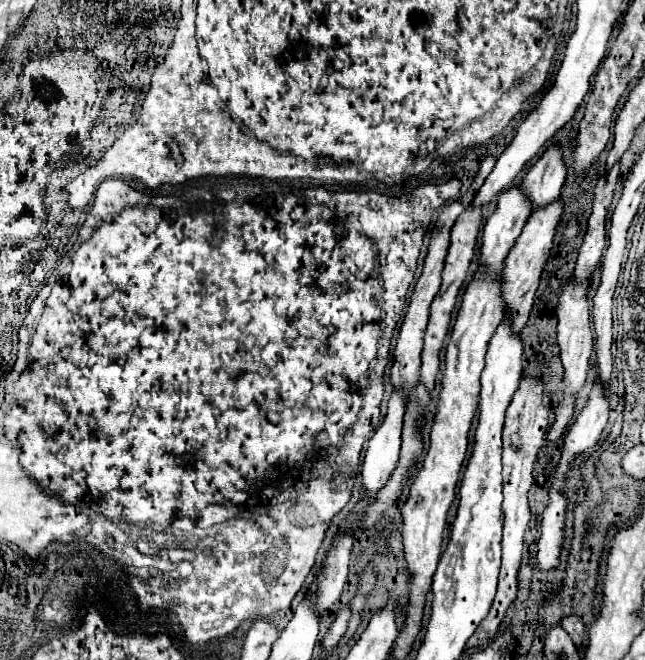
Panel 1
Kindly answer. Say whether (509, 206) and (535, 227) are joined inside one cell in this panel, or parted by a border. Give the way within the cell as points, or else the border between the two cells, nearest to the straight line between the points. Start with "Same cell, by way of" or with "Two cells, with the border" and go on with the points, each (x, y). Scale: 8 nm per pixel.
Two cells, with the border (502, 272), (506, 258), (510, 253), (510, 248), (514, 247), (533, 209)

